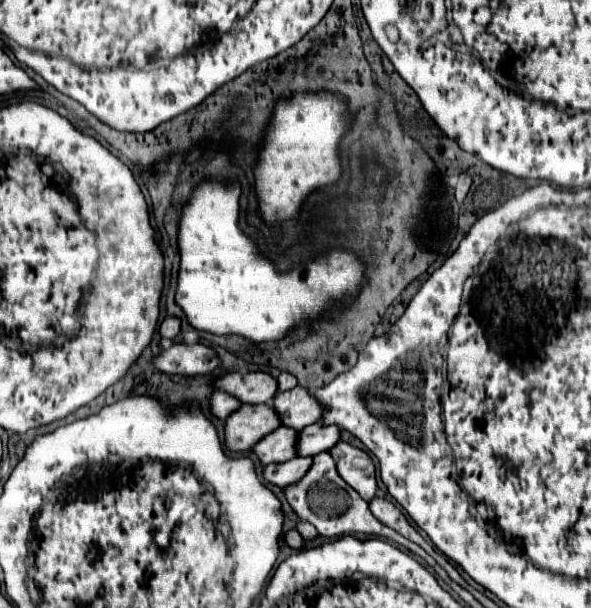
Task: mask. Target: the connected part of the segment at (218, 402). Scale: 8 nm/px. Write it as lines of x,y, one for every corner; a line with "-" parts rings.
215,390
209,398
209,412
215,418
221,418
221,420
225,420
239,406
241,406
241,402
237,398
233,398
233,396
229,396
227,392
221,392
221,390

